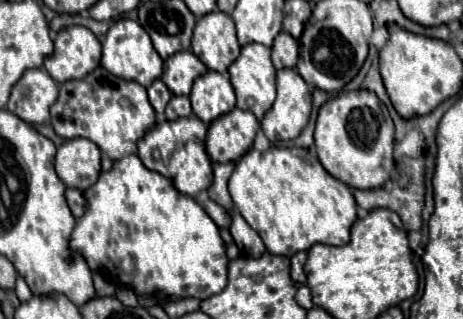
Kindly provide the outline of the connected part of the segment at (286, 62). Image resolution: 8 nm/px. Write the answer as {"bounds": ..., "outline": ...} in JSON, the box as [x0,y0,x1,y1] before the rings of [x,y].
{"bounds":[272,32,298,68],"outline":[[[280,32],[272,44],[272,62],[274,68],[294,68],[298,60],[298,40],[288,32]]]}

